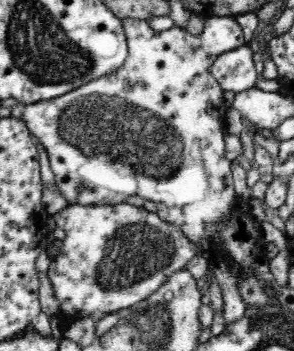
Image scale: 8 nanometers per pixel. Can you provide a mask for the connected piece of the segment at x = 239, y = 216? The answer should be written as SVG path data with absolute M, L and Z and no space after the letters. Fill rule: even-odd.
M212 16L211 18L205 18L205 25L203 31L199 35L192 35L184 28L178 28L175 25L169 29L156 33L154 29L150 28L150 25L144 19L134 19L133 17L122 17L122 28L124 28L124 34L126 34L126 41L128 44L128 55L112 73L108 75L102 75L98 79L84 83L60 97L54 99L48 99L44 102L31 103L24 109L23 121L26 123L28 130L30 130L34 136L40 140L40 143L46 148L48 152L50 167L54 174L54 180L56 186L60 188L61 194L66 199L69 199L72 203L78 203L83 206L105 206L110 204L122 203L126 198L131 195L138 195L144 200L153 201L157 208L157 214L166 220L168 223L178 226L183 234L192 241L197 247L204 258L207 260L207 269L210 277L216 278L218 285L220 286L220 292L222 292L223 299L223 314L227 323L234 321L234 319L240 319L240 315L244 312L246 305L275 305L275 301L278 297L273 293L271 288L264 284L262 281L258 281L252 276L250 267L254 261L260 261L260 259L270 258L270 251L267 249L266 241L260 232L260 223L256 220L252 220L252 217L248 215L248 209L242 209L238 204L234 204L238 201L236 193L234 192L234 181L232 178L232 171L230 163L225 156L225 139L226 131L225 127L225 104L224 104L224 90L216 84L214 76L211 72L212 64L216 61L216 58L222 53L232 51L237 47L246 45L245 35L240 27L240 24L236 22L236 19L232 16ZM223 219L223 226L219 232L212 232L216 221ZM232 258L236 261L236 265L243 267L245 274L243 280L239 280L238 276L234 274L230 268L228 268L225 259Z

